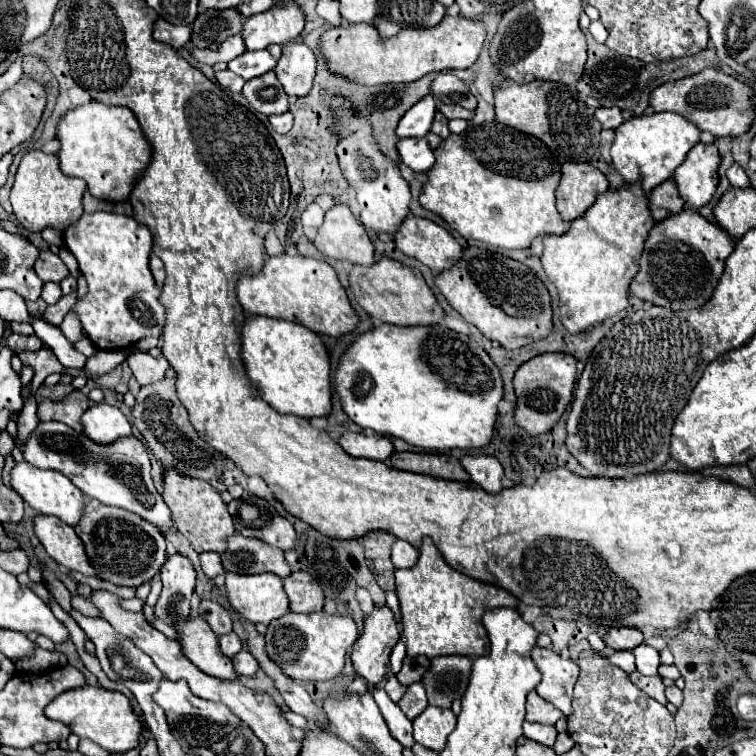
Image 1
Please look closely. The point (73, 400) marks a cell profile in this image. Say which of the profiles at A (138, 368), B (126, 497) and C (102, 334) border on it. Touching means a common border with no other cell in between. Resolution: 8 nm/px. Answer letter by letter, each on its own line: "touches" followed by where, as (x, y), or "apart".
A: apart
B: touches (64, 424)
C: apart

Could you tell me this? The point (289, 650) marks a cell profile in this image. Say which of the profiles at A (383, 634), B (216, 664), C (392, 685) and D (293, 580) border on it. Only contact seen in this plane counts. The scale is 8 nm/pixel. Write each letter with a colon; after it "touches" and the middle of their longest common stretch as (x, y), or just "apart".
A: touches (353, 644)
B: apart
C: apart
D: touches (307, 612)

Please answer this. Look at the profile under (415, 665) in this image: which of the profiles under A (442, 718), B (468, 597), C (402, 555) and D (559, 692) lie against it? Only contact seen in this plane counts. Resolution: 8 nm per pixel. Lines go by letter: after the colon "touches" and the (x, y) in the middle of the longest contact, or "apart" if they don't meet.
A: apart
B: touches (418, 655)
C: apart
D: apart

